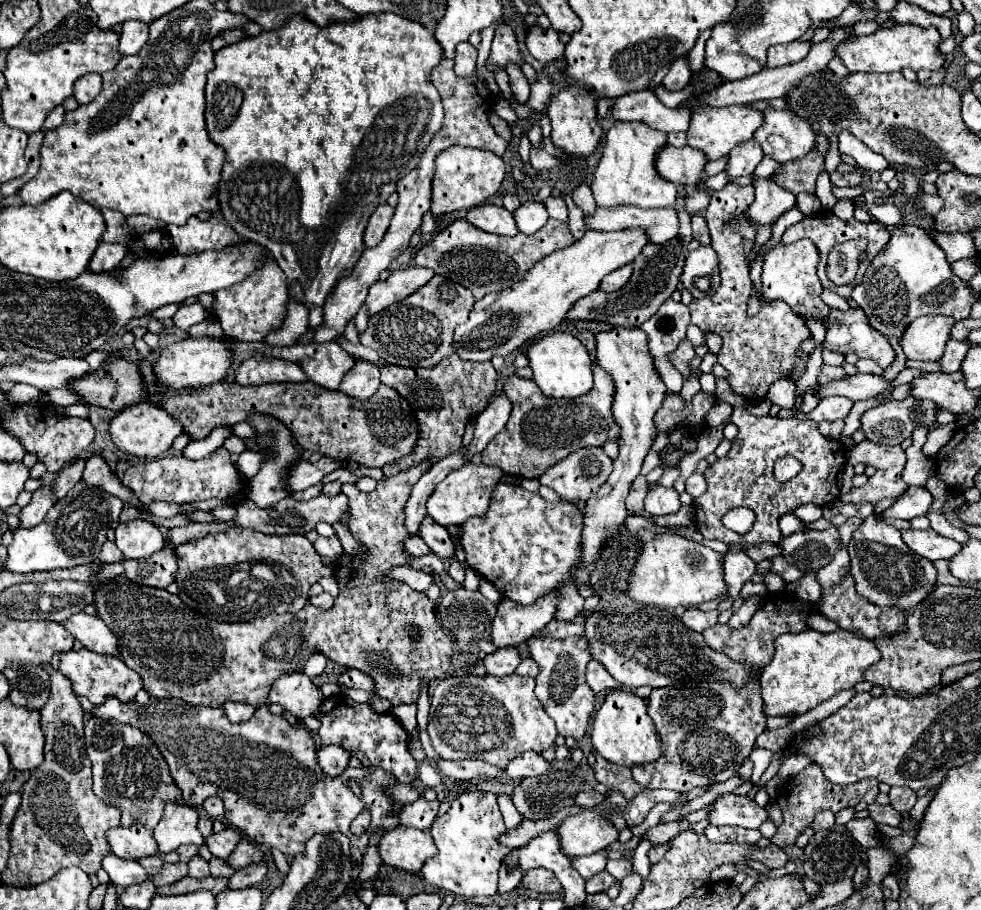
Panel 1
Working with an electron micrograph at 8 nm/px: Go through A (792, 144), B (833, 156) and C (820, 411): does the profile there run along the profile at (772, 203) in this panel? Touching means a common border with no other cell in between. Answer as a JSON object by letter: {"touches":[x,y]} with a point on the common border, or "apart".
{"A":"apart","B":"apart","C":"apart"}

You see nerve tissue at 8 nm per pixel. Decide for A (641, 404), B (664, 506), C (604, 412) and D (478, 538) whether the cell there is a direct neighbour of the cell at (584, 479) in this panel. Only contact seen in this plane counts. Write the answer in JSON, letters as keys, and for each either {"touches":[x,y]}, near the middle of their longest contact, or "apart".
{"A":{"touches":[601,484]},"B":"apart","C":{"touches":[567,455]},"D":{"touches":[568,502]}}

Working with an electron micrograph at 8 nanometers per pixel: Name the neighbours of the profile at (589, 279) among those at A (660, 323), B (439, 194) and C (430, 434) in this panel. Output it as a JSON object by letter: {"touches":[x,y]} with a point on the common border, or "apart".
{"A":"apart","B":"apart","C":{"touches":[469,360]}}

